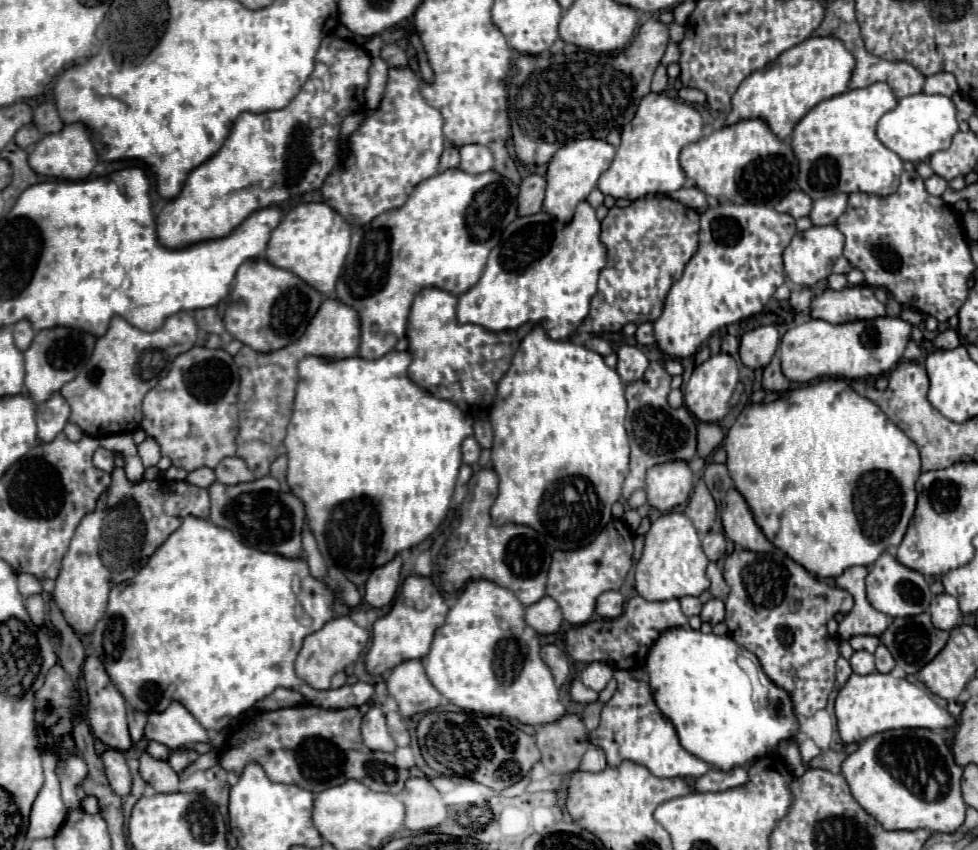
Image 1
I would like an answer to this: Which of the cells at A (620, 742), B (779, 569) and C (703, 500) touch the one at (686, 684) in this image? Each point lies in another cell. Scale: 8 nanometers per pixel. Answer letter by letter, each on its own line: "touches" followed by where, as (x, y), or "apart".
A: touches (674, 726)
B: touches (746, 649)
C: apart

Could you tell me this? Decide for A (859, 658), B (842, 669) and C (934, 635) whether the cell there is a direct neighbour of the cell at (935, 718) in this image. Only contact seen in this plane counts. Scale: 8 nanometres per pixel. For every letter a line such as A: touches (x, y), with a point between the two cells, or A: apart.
A: touches (864, 674)
B: touches (846, 681)
C: touches (900, 670)

